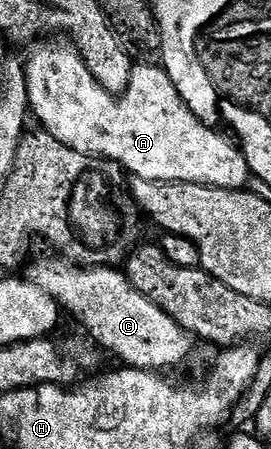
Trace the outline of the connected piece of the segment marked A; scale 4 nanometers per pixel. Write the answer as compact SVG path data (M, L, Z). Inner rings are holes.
M50 37L35 42L31 46L32 51L28 57L28 61L25 61L24 63L29 108L31 109L33 116L36 115L39 120L37 122L45 128L52 137L56 137L60 143L64 143L68 148L79 151L79 153L84 153L86 156L110 159L114 162L118 162L131 176L142 181L191 182L194 185L212 186L216 189L245 190L247 188L248 183L246 183L246 180L251 180L252 174L250 171L250 164L246 162L246 154L242 152L237 144L232 145L224 136L218 134L218 131L215 128L212 128L199 120L195 113L187 107L186 103L184 103L183 97L178 90L176 90L176 85L172 83L171 77L167 75L165 69L160 65L154 63L135 64L133 73L129 79L129 86L123 94L117 97L115 94L108 92L108 90L95 79L95 76L92 75L91 69L88 67L85 59L82 57L82 53L79 52L76 45L60 37L57 37L58 39L52 38L53 37Z

